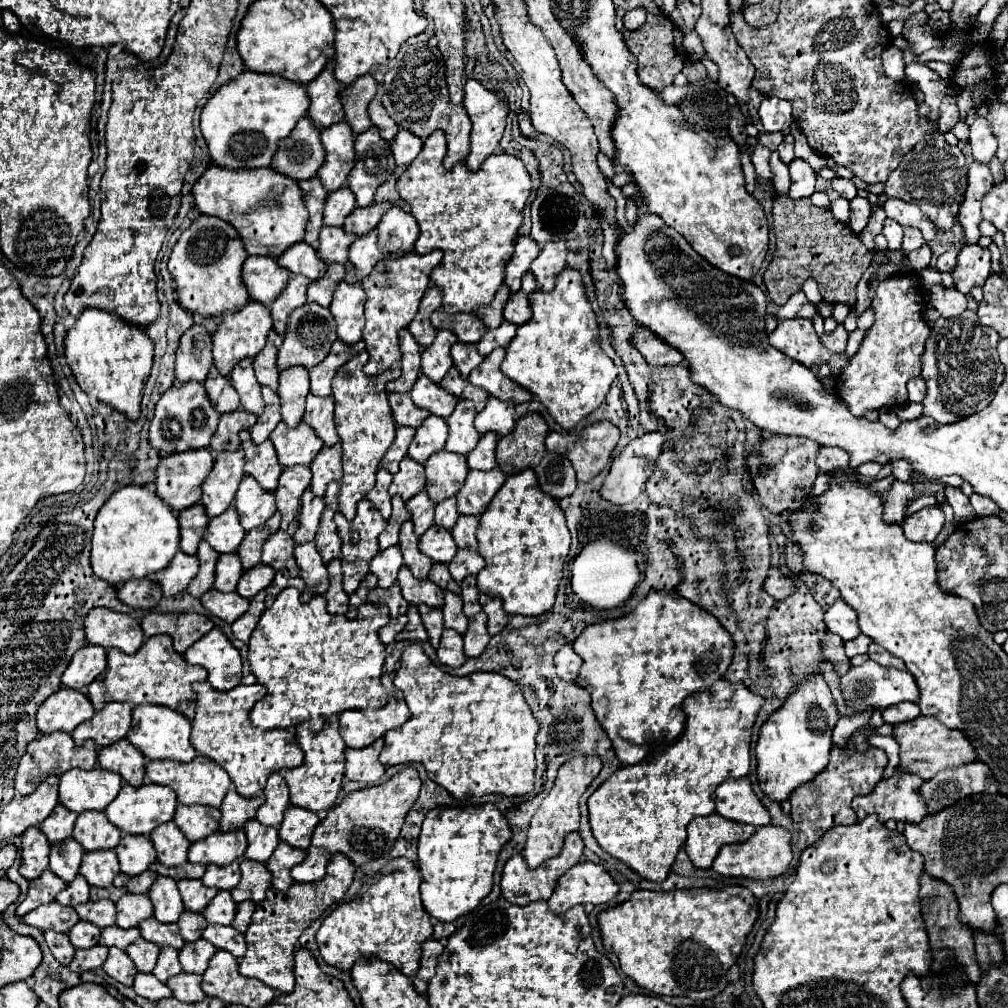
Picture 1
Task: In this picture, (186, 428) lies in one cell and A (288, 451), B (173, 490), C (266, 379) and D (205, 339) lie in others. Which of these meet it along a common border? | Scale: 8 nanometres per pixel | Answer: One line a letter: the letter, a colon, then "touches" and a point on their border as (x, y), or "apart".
A: apart
B: touches (185, 451)
C: apart
D: touches (189, 381)

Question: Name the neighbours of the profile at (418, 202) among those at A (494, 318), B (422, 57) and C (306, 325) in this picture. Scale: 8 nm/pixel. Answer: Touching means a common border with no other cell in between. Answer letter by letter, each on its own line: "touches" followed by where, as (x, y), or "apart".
A: touches (491, 298)
B: touches (446, 149)
C: apart

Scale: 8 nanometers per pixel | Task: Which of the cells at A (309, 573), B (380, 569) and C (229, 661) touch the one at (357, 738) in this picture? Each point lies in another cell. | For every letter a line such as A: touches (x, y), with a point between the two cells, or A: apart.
A: apart
B: apart
C: apart

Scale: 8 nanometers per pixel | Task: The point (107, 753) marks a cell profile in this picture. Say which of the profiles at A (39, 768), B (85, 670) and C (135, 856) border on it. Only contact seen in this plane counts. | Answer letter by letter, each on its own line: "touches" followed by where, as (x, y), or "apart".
A: touches (96, 757)
B: apart
C: apart

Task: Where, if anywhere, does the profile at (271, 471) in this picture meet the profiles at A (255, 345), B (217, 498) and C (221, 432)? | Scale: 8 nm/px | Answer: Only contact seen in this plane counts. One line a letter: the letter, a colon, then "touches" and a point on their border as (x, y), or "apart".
A: apart
B: touches (244, 460)
C: touches (239, 438)

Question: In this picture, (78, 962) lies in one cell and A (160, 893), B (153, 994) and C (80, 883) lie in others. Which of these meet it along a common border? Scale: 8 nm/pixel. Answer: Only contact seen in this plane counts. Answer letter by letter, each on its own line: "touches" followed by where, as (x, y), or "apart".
A: apart
B: apart
C: apart

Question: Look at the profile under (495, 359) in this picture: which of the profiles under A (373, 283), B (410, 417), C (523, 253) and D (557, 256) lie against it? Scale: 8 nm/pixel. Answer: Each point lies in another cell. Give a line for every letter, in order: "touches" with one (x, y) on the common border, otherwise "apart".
A: apart
B: apart
C: apart
D: apart

